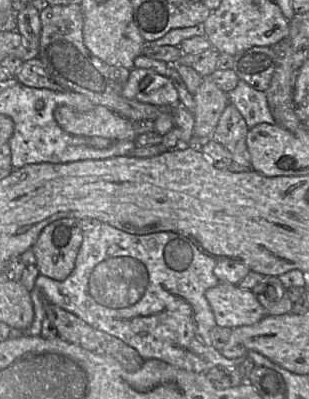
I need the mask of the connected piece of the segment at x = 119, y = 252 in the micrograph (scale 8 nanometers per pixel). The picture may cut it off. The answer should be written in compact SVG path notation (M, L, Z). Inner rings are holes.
M101 223L83 232L72 273L63 281L40 273L36 278L36 289L43 295L45 303L59 306L92 328L118 338L135 349L144 360L157 359L183 370L201 373L214 367L238 367L244 360L244 357L225 358L211 342L211 331L217 324L205 292L220 283L213 272L216 262L180 234L132 235Z

